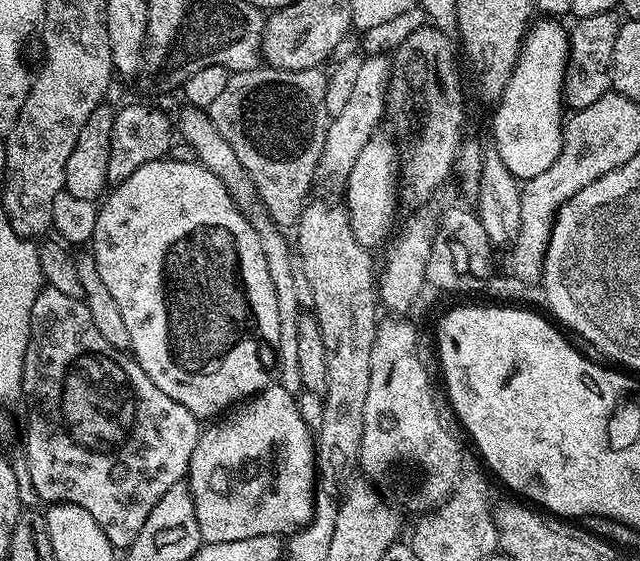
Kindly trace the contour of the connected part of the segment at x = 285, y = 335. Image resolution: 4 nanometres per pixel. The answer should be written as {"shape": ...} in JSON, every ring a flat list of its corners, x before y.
{"shape":[[195,106,182,107,182,111,177,114,177,128,181,130,180,137,193,146,196,150,197,162,200,165,207,168,207,170,213,172,226,186,226,190,229,191,231,198,239,209,244,214,250,217,251,226,254,231,257,232,258,238,261,240,261,250,265,255,265,260,268,265,269,276,272,277,273,290,276,293,277,301,277,318,278,318,278,344,275,349,275,360,276,360,276,377,278,385,281,385,287,392,293,395,301,394,304,389,301,384,301,368,298,363,298,341,297,341,297,324,301,317,301,309,297,302,296,291,294,288,294,279,291,275,291,264,293,257,293,250,291,250,287,244,286,238,282,235,282,229,272,221,265,212,262,212,262,203,258,201,258,194,255,192,255,185,252,183,252,178,245,172,245,168,239,160,237,160,237,154,233,152,233,148,229,147,229,144,225,143,224,137,221,136,216,130,216,126,213,124,210,115,201,109,197,109]]}

